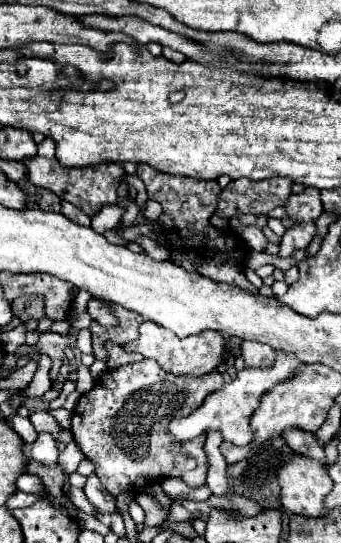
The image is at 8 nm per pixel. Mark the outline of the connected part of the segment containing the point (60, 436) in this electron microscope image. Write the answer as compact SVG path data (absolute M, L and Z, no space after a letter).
M36 411L36 413L32 413L32 415L30 415L30 421L32 421L36 433L50 433L56 441L72 441L70 429L62 429L62 427L58 425L58 421L56 421L50 413L46 413L46 411Z

